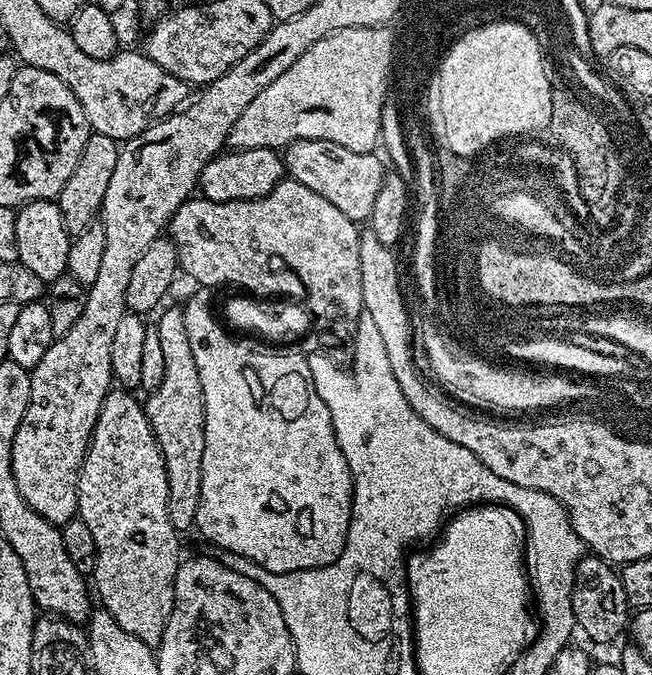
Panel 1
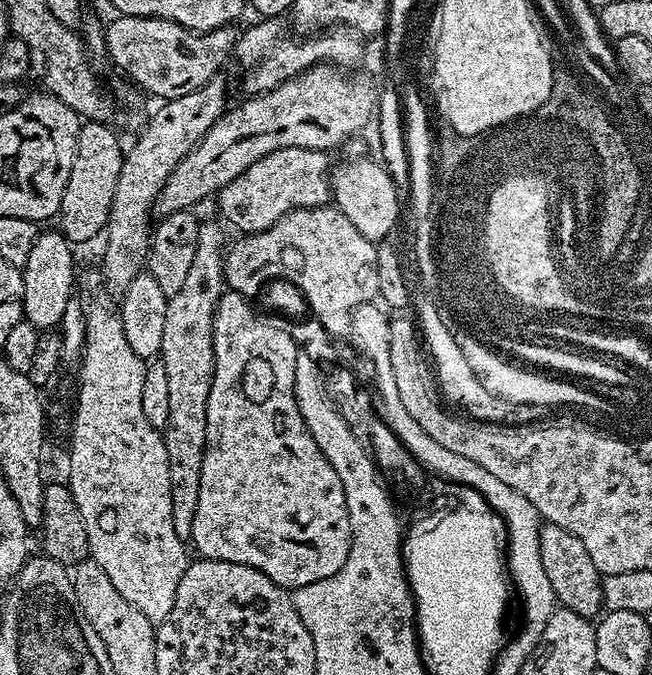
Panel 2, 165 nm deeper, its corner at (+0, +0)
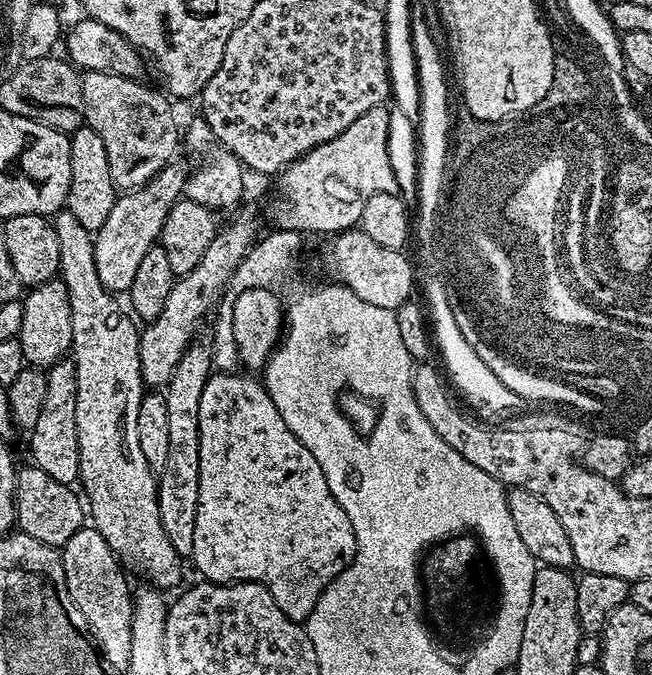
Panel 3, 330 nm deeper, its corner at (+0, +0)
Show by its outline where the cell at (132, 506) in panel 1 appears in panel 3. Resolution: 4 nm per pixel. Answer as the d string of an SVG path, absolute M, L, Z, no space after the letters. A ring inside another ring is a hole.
M61 210L55 213L54 223L56 233L58 234L58 254L60 255L60 270L58 276L68 288L68 297L70 298L70 318L72 319L72 347L70 349L70 358L76 363L76 381L78 382L78 394L76 395L78 454L80 455L80 478L78 484L79 487L84 487L82 496L86 501L87 511L90 513L90 524L91 527L97 528L102 534L102 538L106 538L110 550L116 553L121 565L125 569L131 570L133 568L134 571L141 572L148 579L145 581L157 590L172 588L180 580L180 564L182 564L182 558L176 553L174 546L170 546L170 538L166 538L166 530L162 530L162 518L158 514L158 498L156 497L158 476L157 473L150 470L145 456L142 455L142 445L138 443L138 406L142 406L142 398L146 391L146 385L142 378L142 370L140 369L140 332L138 328L135 328L137 325L134 323L133 317L127 311L124 313L120 309L120 304L116 301L119 299L113 293L108 292L106 286L102 286L102 278L98 278L98 266L94 262L94 246L96 245L96 241L93 233L88 232L86 226L80 225L78 218L74 218L74 214L70 214L67 210Z

